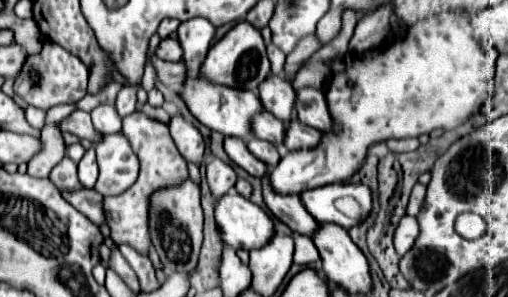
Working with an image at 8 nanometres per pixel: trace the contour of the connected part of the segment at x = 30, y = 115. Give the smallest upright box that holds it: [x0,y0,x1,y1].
[26,107,46,129]

